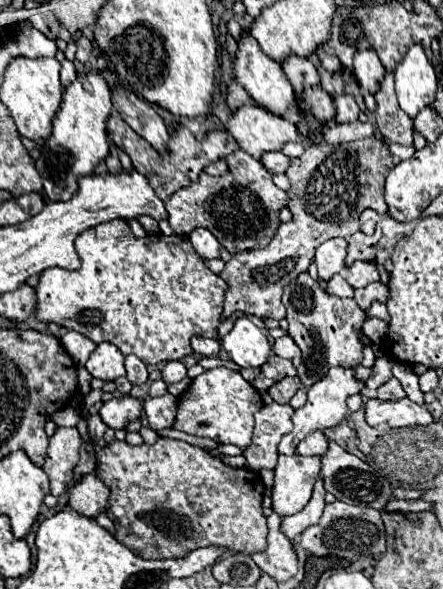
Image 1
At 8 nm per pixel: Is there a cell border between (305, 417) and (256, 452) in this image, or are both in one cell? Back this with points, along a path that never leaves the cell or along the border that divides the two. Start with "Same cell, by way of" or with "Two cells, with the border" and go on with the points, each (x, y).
Two cells, with the border (280, 456), (278, 454), (278, 446), (283, 435), (292, 431), (293, 422), (291, 417), (294, 410)

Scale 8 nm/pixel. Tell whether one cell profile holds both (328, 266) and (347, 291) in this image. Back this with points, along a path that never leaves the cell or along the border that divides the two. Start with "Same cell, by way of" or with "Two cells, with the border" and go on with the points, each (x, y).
Two cells, with the border (319, 280), (327, 282), (330, 281), (336, 274), (345, 273)

